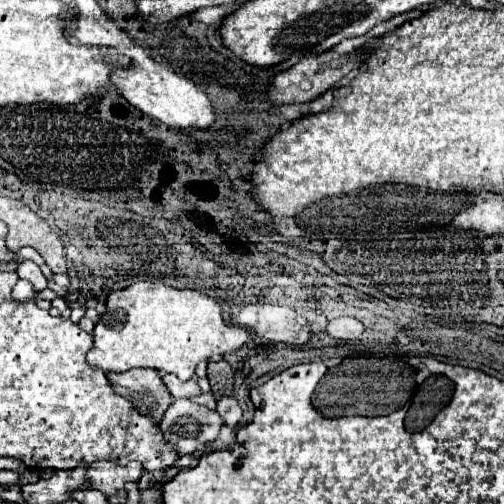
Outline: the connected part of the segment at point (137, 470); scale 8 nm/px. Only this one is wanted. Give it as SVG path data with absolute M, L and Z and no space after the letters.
M97 461L89 465L87 479L93 489L99 489L105 495L117 495L125 499L125 483L139 481L141 473L143 467L137 461L129 461L127 465L121 465L119 461Z

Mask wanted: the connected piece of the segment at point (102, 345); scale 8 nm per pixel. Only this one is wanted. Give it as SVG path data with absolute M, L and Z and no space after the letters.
M155 279L137 281L107 297L107 311L95 325L93 349L87 353L87 361L105 373L151 367L189 381L199 361L207 361L215 353L233 353L247 337L247 329L225 323L221 305L213 297L193 289L175 289Z

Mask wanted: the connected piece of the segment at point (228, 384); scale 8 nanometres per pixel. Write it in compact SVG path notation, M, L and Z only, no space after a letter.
M227 361L209 363L207 377L209 377L209 383L211 383L211 391L213 391L213 395L217 399L221 395L231 395L231 389L233 389L233 371L231 371Z

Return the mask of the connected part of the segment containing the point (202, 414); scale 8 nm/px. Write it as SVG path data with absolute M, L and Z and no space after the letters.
M175 399L165 411L159 431L179 457L195 453L201 445L217 439L223 419L217 411L197 405L189 399Z

